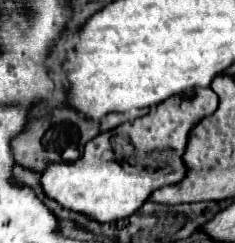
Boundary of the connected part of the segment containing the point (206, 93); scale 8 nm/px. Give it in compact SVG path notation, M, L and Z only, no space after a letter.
M194 88L190 96L172 96L148 114L94 136L76 162L48 166L40 182L44 192L64 208L88 214L98 222L112 222L134 214L154 190L180 182L188 174L182 156L196 122L214 114L218 96L210 88Z

